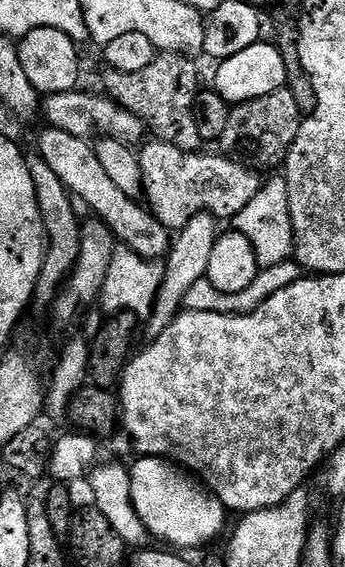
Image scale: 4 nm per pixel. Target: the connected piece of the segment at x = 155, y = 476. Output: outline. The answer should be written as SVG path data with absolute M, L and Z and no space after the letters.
M141 456L138 459L137 465L132 465L129 477L131 478L131 500L135 506L135 512L139 514L139 518L143 522L146 531L153 537L159 536L161 539L166 540L166 545L172 546L177 550L185 550L181 548L201 548L204 544L209 544L221 531L225 528L225 516L227 517L227 509L224 502L221 501L219 497L213 492L210 492L208 488L205 487L204 483L196 475L190 474L186 469L178 466L174 461L166 460L160 456Z

